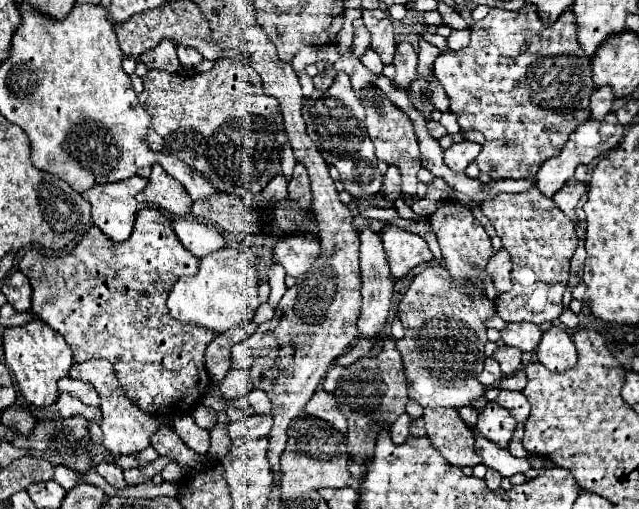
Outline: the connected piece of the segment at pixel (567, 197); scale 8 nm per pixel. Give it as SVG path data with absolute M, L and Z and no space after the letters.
M576 182L570 185L565 185L555 195L553 195L553 201L559 205L559 209L573 221L577 223L577 215L575 215L575 207L581 195L587 190L585 183Z

